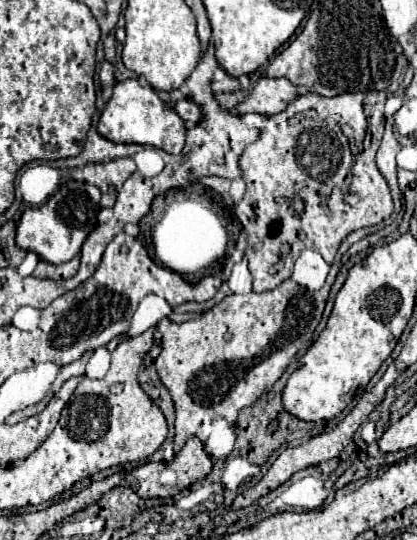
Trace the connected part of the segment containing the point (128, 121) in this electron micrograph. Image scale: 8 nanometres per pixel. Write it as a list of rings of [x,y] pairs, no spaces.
[[[137,78],[115,84],[113,96],[105,104],[97,130],[111,142],[155,146],[169,154],[179,154],[185,144],[185,120],[173,110],[171,104],[165,104],[151,86],[143,86]]]

